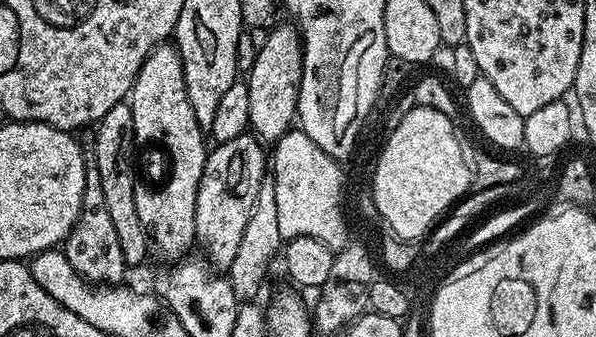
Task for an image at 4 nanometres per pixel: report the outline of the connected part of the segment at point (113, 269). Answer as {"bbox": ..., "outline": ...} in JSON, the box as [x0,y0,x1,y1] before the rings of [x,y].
{"bbox":[62,166,126,286],"outline":[[[92,166],[86,174],[84,187],[84,209],[78,214],[76,225],[70,230],[68,239],[62,245],[65,258],[74,266],[89,284],[93,286],[120,286],[125,283],[126,265],[122,258],[122,245],[118,243],[118,233],[106,211],[102,198],[102,182],[98,178],[98,170]]]}

